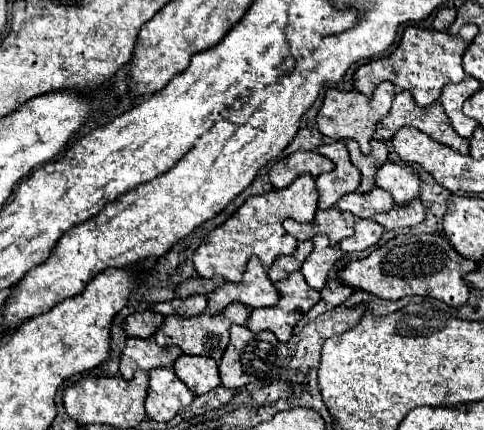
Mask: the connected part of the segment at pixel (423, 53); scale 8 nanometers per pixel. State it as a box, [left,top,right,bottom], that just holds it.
[355,26,467,106]

